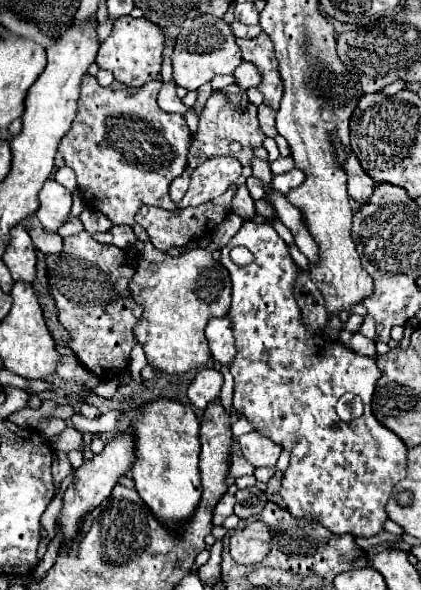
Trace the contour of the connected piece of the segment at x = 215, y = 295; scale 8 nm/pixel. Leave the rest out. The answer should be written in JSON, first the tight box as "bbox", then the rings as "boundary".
{"bbox":[130,243,230,373],"boundary":[[[146,243],[146,249],[142,253],[142,259],[136,267],[136,275],[130,281],[130,291],[136,303],[144,307],[144,315],[136,323],[136,339],[142,343],[146,359],[150,365],[154,365],[158,371],[164,373],[184,373],[190,369],[204,367],[210,361],[210,351],[204,335],[204,327],[208,319],[212,317],[226,317],[230,311],[230,275],[226,267],[212,259],[210,249],[188,249],[180,253],[178,257],[170,257],[166,251],[156,249],[152,243]]]}

